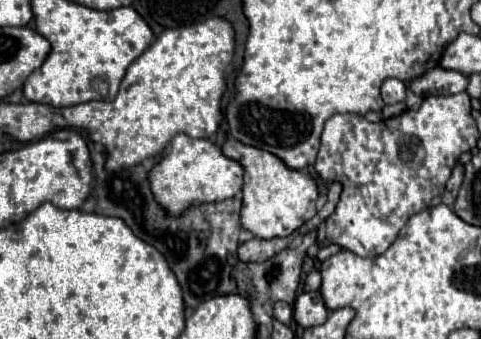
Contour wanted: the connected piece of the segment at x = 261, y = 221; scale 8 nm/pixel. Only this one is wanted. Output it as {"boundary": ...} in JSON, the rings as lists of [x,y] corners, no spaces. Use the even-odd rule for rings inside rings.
{"boundary":[[[229,138],[221,152],[243,166],[243,206],[241,206],[241,226],[249,230],[255,238],[271,240],[275,236],[289,236],[317,212],[317,184],[307,172],[289,170],[277,156],[245,146],[235,138]]]}

